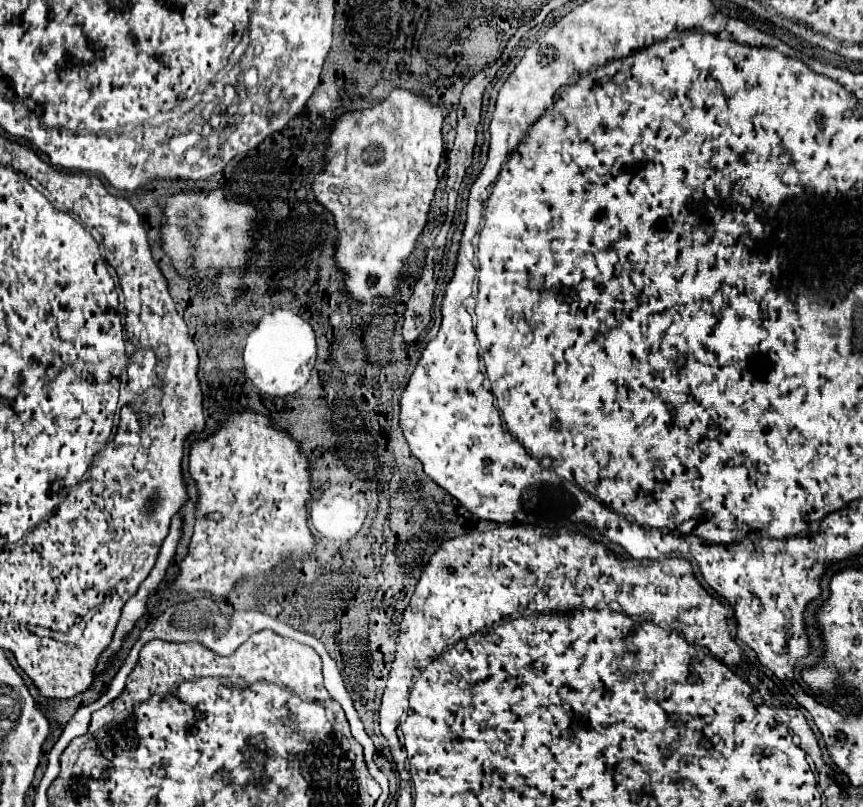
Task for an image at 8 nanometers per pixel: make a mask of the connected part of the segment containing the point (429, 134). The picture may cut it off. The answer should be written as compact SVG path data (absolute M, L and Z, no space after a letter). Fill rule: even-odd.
M393 90L385 102L359 112L347 112L335 120L329 136L331 144L325 152L327 168L315 178L313 192L317 202L335 216L339 230L335 260L343 270L347 292L357 302L365 302L375 296L393 296L405 282L405 258L415 250L415 242L427 224L429 204L437 188L435 170L443 154L441 124L441 108L411 90Z

